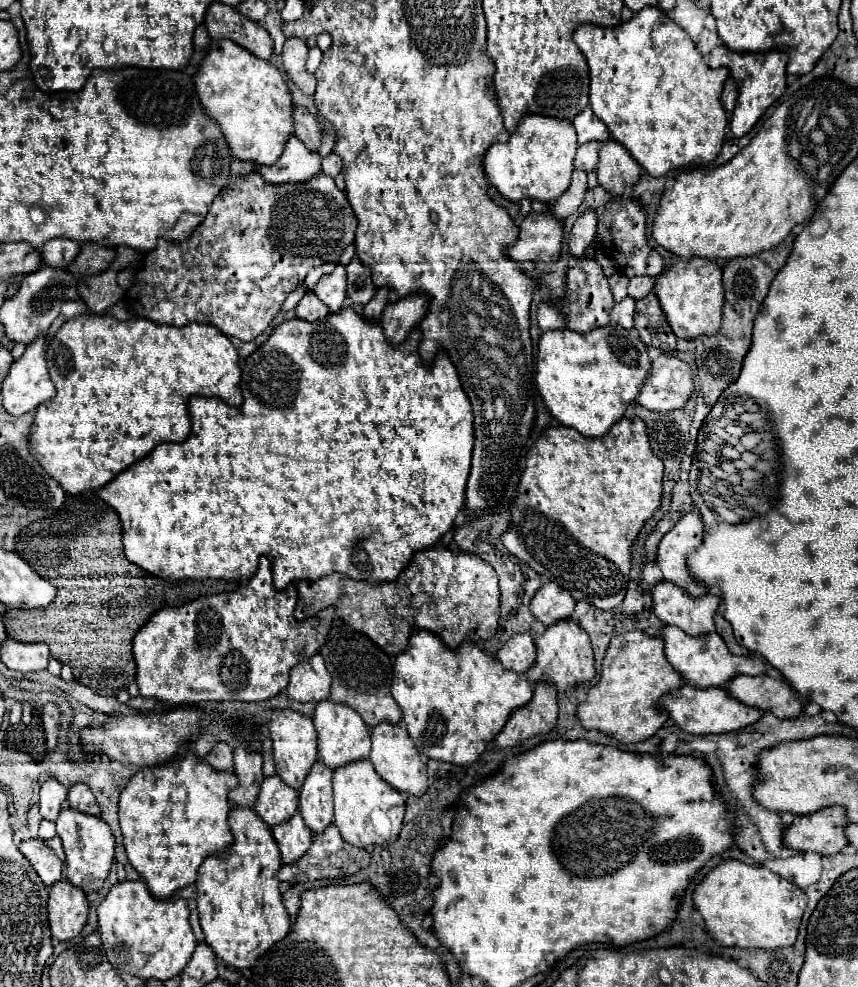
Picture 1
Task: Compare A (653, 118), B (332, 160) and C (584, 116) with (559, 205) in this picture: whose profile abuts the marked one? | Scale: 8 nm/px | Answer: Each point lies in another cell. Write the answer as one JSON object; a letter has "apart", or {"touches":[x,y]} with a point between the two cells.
{"A":"apart","B":"apart","C":"apart"}

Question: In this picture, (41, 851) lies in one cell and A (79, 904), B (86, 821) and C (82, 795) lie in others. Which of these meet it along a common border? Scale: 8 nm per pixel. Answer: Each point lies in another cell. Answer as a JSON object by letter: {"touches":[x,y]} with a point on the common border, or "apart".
{"A":{"touches":[56,882]},"B":{"touches":[64,869]},"C":"apart"}

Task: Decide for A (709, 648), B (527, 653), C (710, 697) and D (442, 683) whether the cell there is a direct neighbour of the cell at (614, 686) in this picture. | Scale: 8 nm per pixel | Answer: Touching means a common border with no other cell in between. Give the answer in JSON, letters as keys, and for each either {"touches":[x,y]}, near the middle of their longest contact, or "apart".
{"A":{"touches":[669,661]},"B":"apart","C":{"touches":[663,695]},"D":"apart"}

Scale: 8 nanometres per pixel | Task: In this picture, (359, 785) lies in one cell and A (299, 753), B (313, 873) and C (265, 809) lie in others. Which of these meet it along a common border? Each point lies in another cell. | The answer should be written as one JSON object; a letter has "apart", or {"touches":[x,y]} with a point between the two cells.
{"A":"apart","B":{"touches":[347,839]},"C":"apart"}

